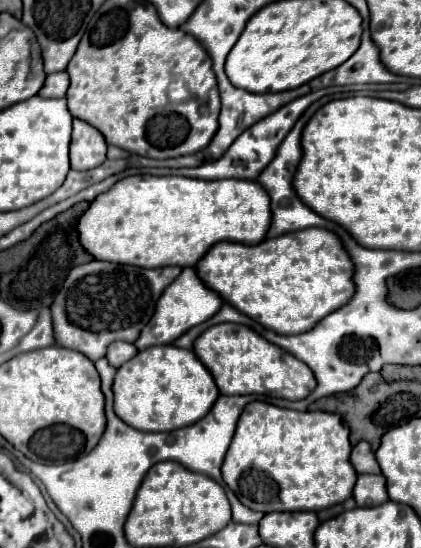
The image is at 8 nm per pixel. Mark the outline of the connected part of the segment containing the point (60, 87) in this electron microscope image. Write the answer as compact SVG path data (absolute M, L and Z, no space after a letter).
M62 71L62 73L48 75L44 81L44 87L38 91L38 95L52 99L52 97L64 97L66 91L68 91L68 75Z

